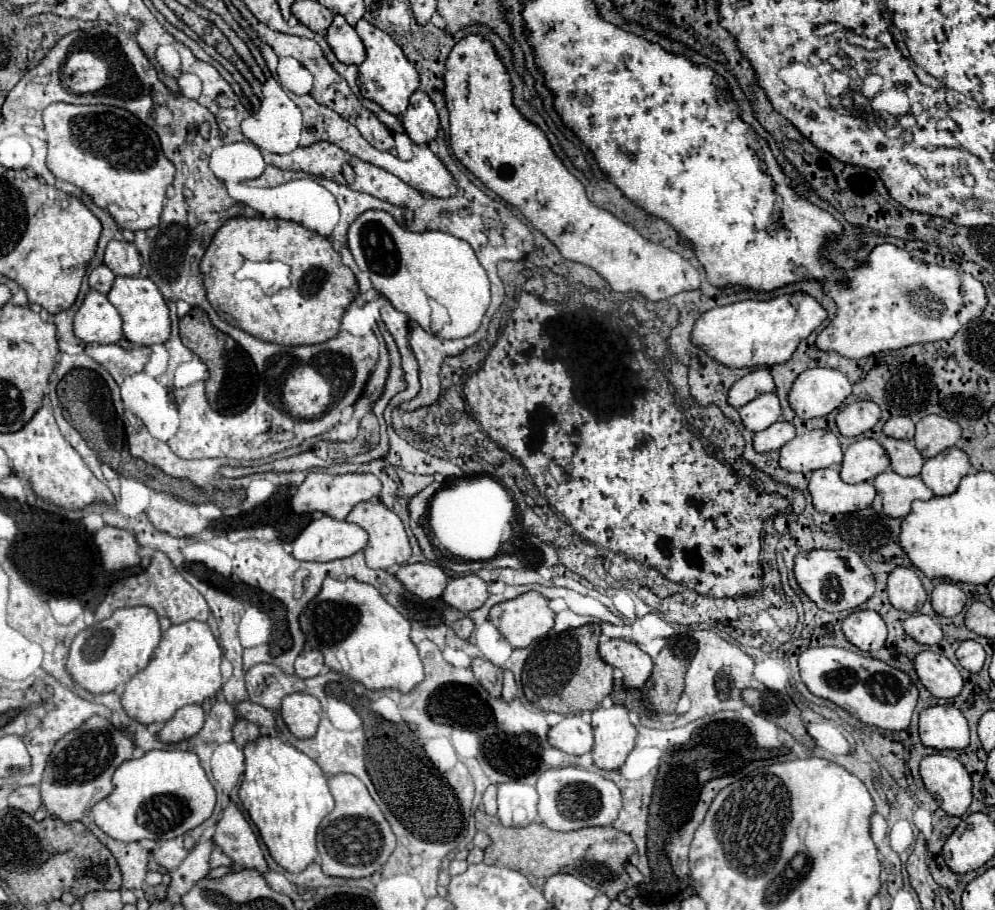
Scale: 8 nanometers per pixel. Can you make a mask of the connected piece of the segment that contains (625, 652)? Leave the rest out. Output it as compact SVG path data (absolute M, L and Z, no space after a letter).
M615 638L615 640L603 640L599 644L601 658L623 672L623 682L629 688L641 688L653 670L653 660L647 652L643 652L637 644Z

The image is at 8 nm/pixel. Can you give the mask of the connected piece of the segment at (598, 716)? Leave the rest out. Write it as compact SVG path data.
M606 697L597 710L593 710L593 760L603 770L619 770L629 752L635 748L637 728L629 722L629 712L623 705L614 704Z

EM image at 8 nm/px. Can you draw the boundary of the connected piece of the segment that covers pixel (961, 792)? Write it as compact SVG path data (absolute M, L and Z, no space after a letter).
M929 754L921 760L921 778L925 788L939 800L939 806L951 816L963 816L971 804L971 776L965 766L951 756Z

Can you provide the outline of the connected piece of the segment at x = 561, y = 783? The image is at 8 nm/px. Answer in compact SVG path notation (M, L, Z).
M565 766L555 770L545 770L537 780L539 792L539 818L551 830L579 830L587 826L609 826L617 820L621 810L621 792L611 782L597 772Z

